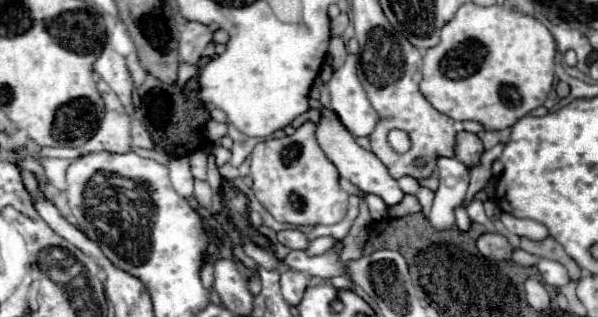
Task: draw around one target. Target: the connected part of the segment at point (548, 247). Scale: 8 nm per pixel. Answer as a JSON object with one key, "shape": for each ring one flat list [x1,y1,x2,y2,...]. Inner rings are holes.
{"shape":[[520,238,520,248,530,252,530,254,536,254,540,258,550,258,550,260,556,260,556,262,562,262,570,274,572,280,578,280,580,278,580,268,576,266,576,262,562,250,562,246,552,238,544,238,544,240,528,240,528,238]]}

